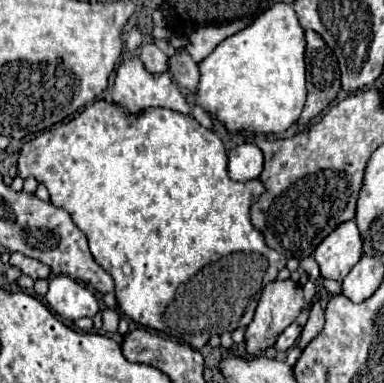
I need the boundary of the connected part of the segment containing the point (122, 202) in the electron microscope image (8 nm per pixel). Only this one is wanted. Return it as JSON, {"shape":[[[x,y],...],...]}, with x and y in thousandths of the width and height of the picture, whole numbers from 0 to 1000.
{"shape":[[[242,266],[227,277],[206,303],[195,303],[180,319],[164,319],[107,355],[76,366],[60,376],[49,397],[49,423],[44,423],[49,460],[60,470],[91,465],[102,480],[112,480],[128,507],[133,507],[133,533],[148,543],[164,543],[185,559],[190,580],[227,611],[232,648],[242,674],[263,700],[273,700],[294,736],[299,736],[299,773],[305,773],[305,799],[310,809],[346,830],[352,841],[398,856],[409,867],[430,867],[456,877],[466,893],[487,893],[497,909],[523,909],[544,893],[555,872],[581,872],[581,867],[607,867],[633,851],[628,830],[648,809],[648,799],[674,778],[680,757],[690,742],[711,736],[721,726],[721,710],[742,700],[747,674],[737,663],[721,663],[716,653],[701,653],[690,642],[690,627],[680,621],[680,606],[669,606],[648,574],[648,538],[659,522],[669,522],[685,507],[685,480],[674,470],[648,470],[648,475],[607,475],[591,460],[591,402],[586,381],[570,366],[570,355],[539,334],[529,334],[503,303],[482,303],[471,292],[430,287],[430,282],[388,282],[362,298],[336,298],[320,287],[320,277],[294,272],[294,266]]]}

